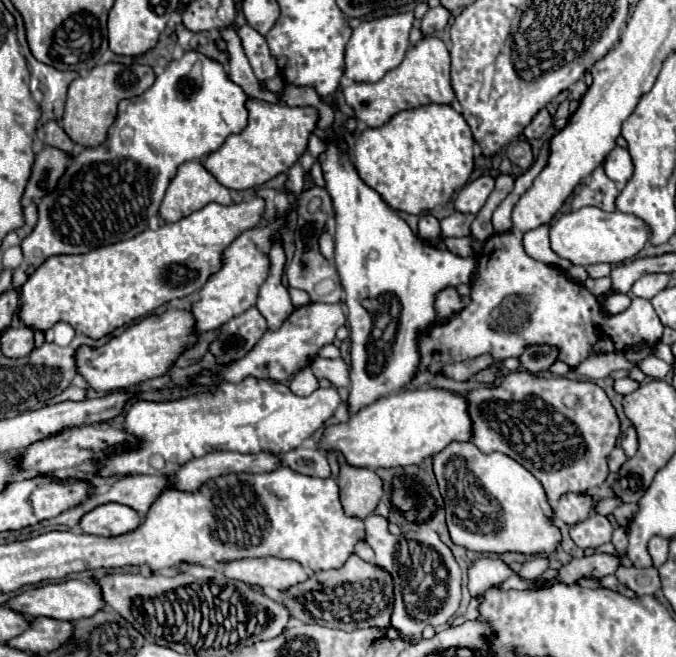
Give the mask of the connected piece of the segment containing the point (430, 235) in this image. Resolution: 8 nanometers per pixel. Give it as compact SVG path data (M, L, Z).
M424 214L418 222L418 236L426 242L434 240L434 238L440 237L440 226L438 226L438 220L430 214Z

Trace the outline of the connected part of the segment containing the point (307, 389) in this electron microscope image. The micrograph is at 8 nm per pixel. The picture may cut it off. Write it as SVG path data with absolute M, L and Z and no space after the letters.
M304 366L300 372L296 372L294 380L290 382L290 390L292 390L294 394L298 394L298 396L308 396L308 394L312 394L316 388L320 388L320 384L318 384L318 378L312 376L310 366Z

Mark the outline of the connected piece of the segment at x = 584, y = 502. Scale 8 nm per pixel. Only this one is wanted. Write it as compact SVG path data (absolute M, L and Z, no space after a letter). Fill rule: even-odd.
M564 494L556 504L550 506L552 510L552 522L560 520L568 526L574 526L576 522L586 520L592 514L594 500L584 494Z

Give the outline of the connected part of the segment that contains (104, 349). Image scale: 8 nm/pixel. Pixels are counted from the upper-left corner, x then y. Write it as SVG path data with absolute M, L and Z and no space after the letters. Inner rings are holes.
M166 310L164 314L146 316L128 326L120 336L112 336L104 346L80 346L76 350L76 370L96 392L124 390L144 380L162 376L180 352L194 344L194 320L188 310Z

